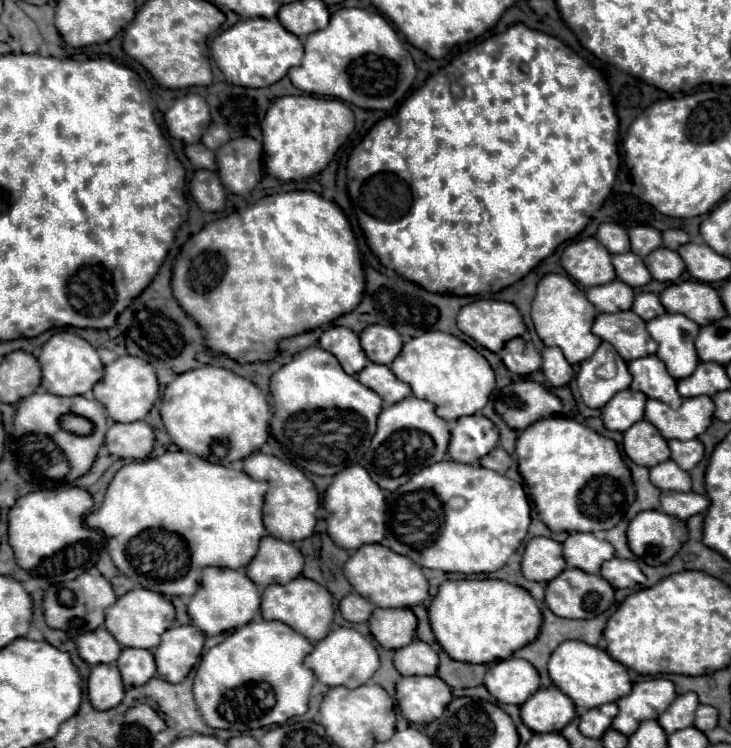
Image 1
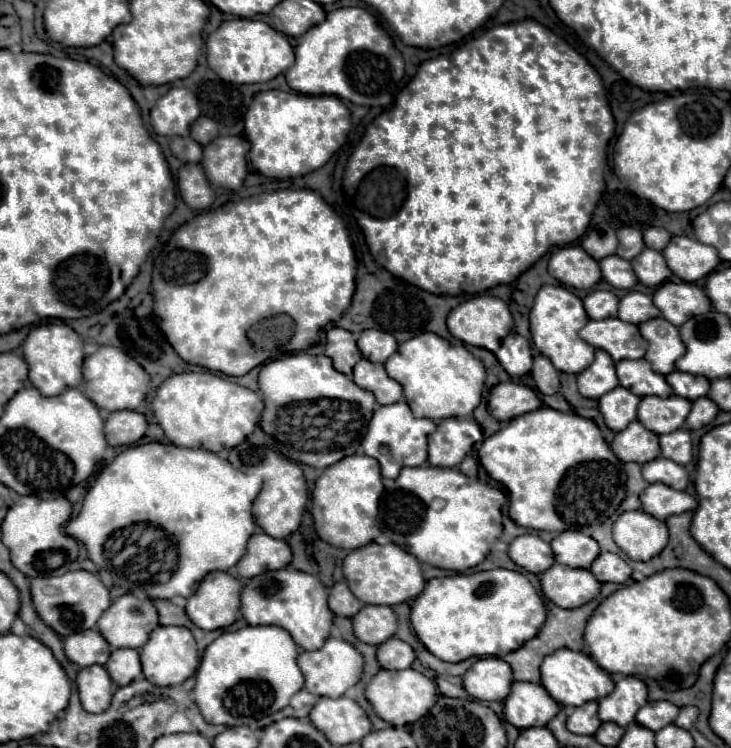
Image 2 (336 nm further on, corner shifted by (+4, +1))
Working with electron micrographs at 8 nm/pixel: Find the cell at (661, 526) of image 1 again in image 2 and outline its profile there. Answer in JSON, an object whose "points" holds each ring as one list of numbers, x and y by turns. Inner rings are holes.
{"points":[[626,511,612,527,616,545,632,561,650,561,668,543,668,527,664,521,644,513]]}

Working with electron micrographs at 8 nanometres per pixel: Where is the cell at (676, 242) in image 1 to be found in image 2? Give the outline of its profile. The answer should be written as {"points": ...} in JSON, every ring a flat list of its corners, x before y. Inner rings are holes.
{"points":[[648,227,644,231,646,247,652,247,656,251,662,251,670,243,670,239,672,239,672,235,666,229,662,229,662,227]]}

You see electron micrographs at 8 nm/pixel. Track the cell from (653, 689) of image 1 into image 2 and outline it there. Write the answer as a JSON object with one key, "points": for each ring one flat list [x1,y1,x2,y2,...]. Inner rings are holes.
{"points":[[624,677,616,683,616,689,598,701,600,721,612,721,626,727,634,721,640,707,648,703,648,687,638,677]]}

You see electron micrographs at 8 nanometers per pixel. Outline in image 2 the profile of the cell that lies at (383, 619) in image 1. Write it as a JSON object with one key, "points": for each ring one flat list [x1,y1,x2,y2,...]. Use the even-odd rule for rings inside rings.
{"points":[[376,605,362,607,356,613,356,617,352,617,352,623,356,637,368,645,384,643,386,639,394,637,398,627,396,613,390,607,376,607]]}

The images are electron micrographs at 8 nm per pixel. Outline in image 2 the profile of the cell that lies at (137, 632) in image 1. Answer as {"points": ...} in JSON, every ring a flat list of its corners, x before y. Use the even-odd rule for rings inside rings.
{"points":[[132,593,118,597,98,619,98,629,112,649,140,649,154,627,158,627,156,607,150,599,140,599]]}

